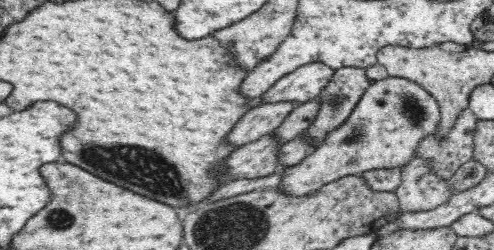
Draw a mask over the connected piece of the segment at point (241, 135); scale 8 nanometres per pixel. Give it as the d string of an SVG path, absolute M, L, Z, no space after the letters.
M281 102L254 107L246 115L242 115L242 119L224 139L228 145L238 148L270 136L297 105Z

